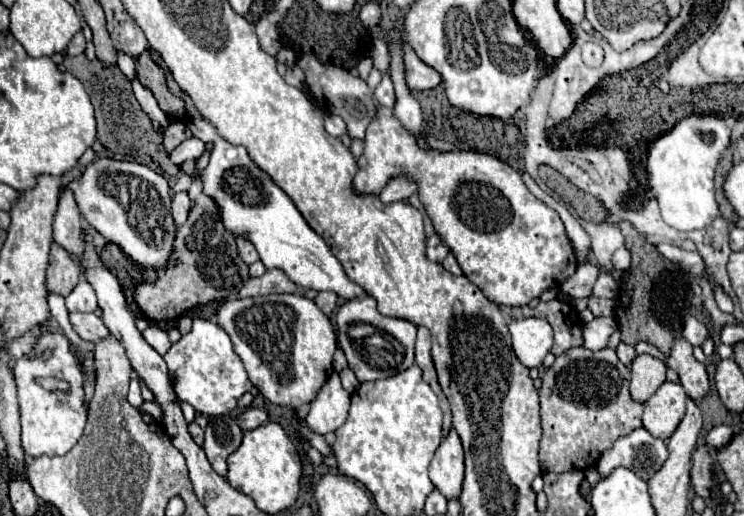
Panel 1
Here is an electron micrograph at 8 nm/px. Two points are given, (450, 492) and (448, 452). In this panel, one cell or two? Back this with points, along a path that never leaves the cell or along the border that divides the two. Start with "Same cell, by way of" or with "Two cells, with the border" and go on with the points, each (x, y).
Same cell, by way of (451, 471)

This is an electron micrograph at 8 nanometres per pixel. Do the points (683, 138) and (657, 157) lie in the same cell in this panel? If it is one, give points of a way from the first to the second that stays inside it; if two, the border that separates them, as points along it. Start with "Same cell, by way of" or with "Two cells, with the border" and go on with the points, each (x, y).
Same cell, by way of (657, 153)

